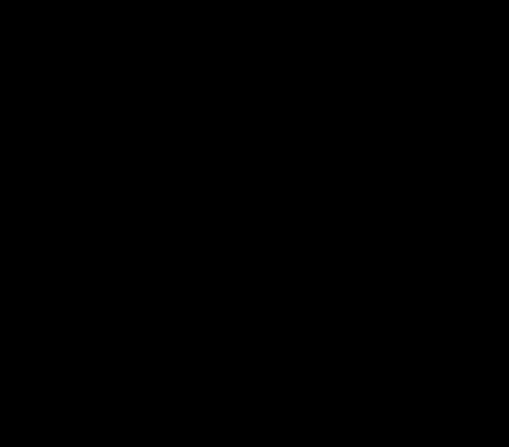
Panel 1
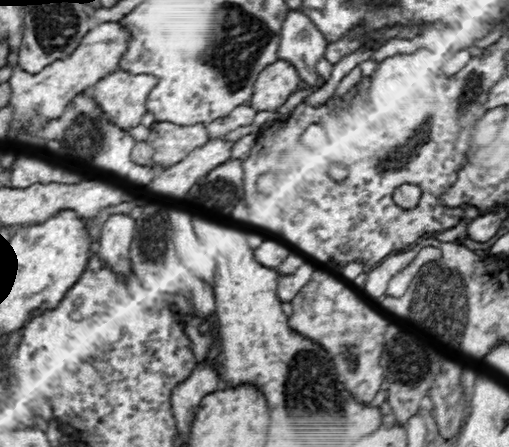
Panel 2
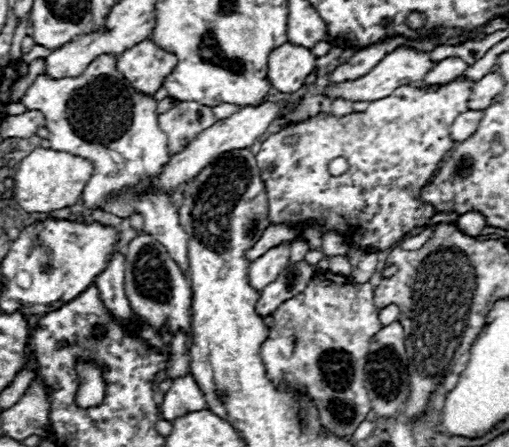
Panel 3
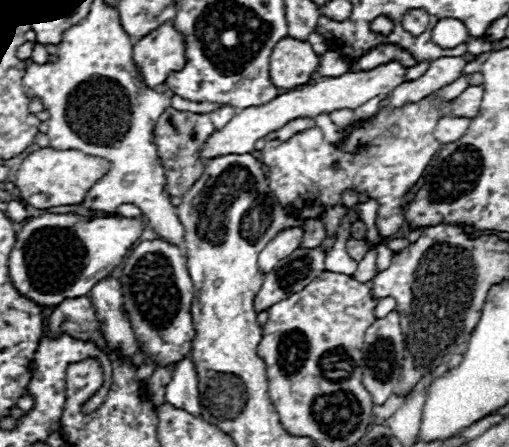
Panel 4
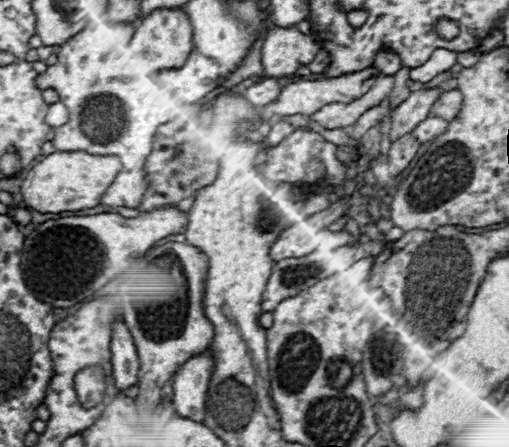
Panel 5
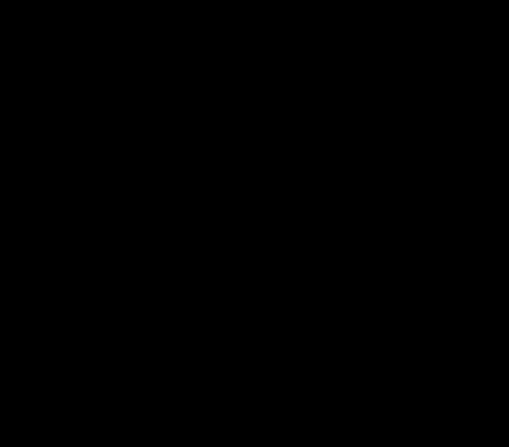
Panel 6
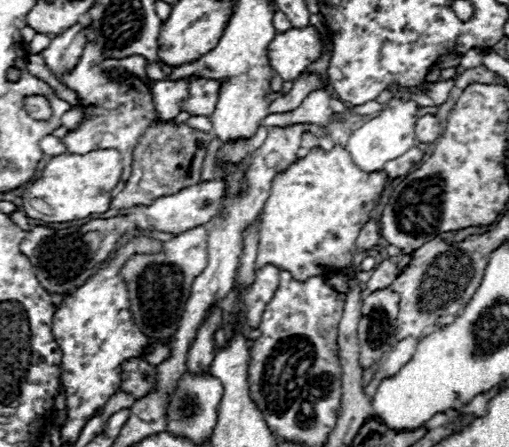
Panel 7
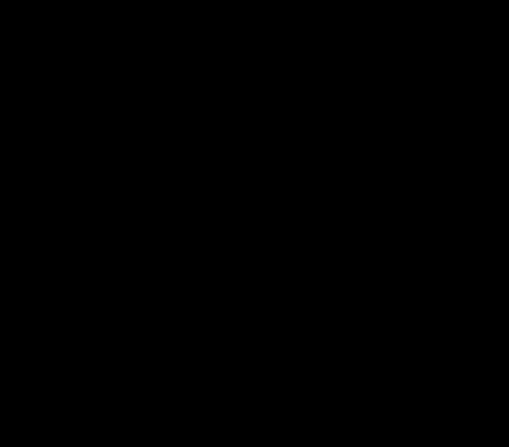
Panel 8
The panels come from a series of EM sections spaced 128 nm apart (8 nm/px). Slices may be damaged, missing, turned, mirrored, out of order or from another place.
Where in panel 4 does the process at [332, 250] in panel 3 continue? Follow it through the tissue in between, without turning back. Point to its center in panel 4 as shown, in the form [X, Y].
[332, 217]

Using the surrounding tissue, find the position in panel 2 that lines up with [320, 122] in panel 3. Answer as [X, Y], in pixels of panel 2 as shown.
[312, 138]

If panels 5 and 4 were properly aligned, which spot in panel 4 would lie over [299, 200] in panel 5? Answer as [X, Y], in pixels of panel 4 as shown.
[306, 204]

